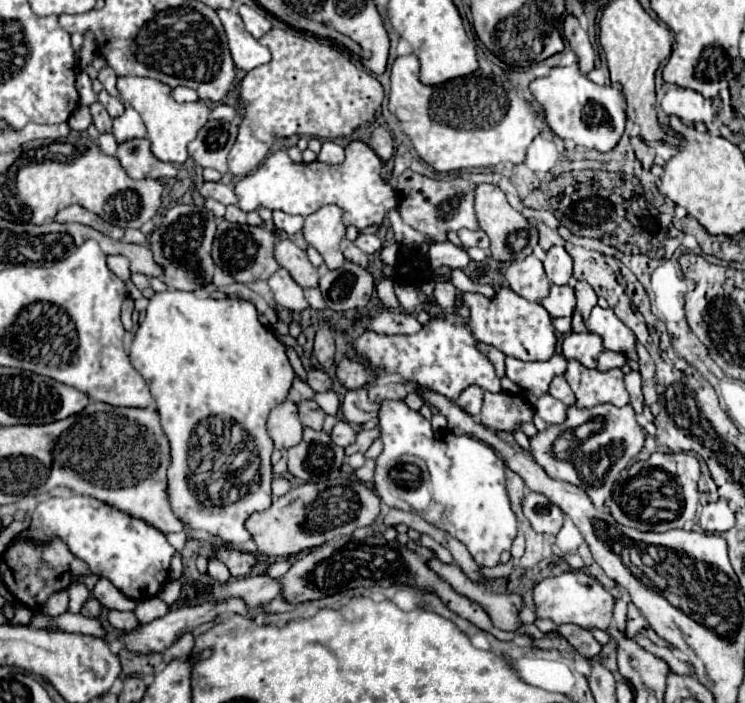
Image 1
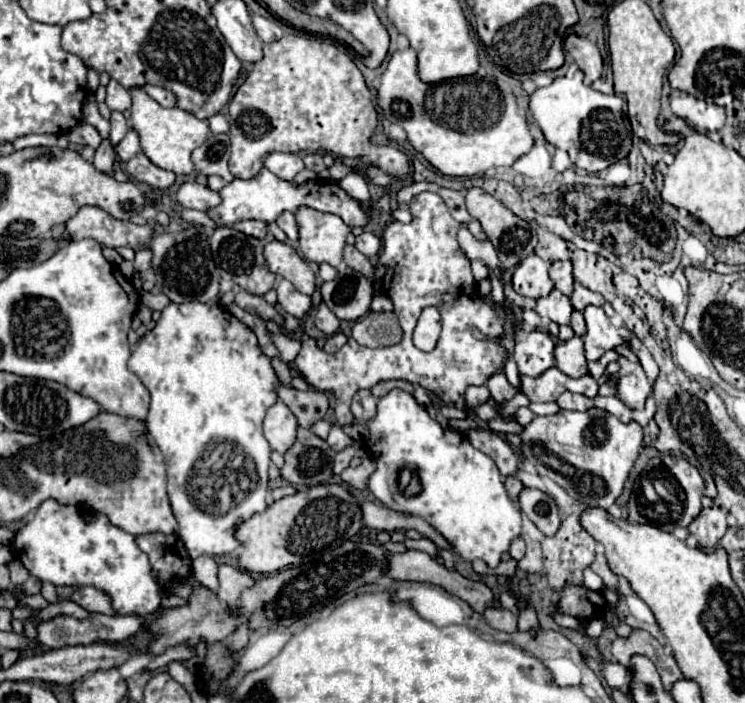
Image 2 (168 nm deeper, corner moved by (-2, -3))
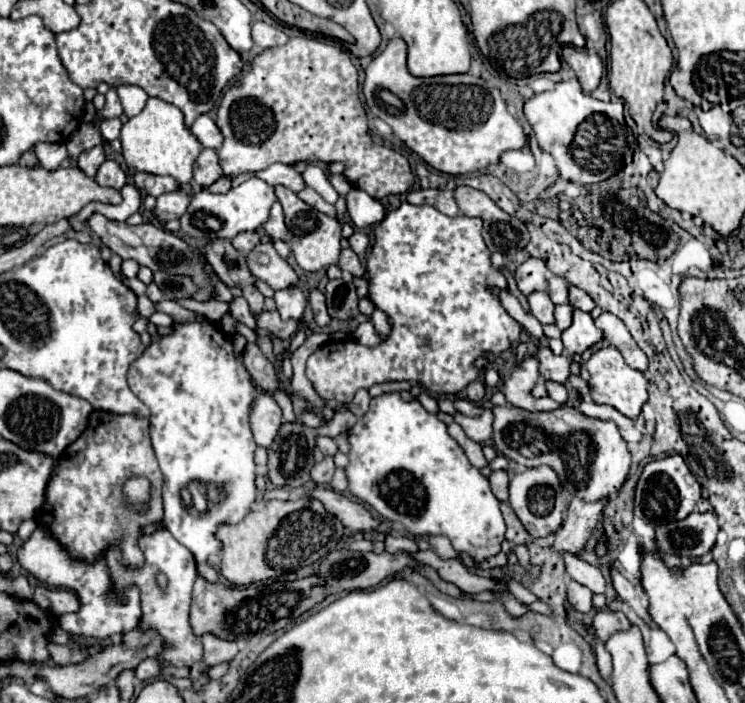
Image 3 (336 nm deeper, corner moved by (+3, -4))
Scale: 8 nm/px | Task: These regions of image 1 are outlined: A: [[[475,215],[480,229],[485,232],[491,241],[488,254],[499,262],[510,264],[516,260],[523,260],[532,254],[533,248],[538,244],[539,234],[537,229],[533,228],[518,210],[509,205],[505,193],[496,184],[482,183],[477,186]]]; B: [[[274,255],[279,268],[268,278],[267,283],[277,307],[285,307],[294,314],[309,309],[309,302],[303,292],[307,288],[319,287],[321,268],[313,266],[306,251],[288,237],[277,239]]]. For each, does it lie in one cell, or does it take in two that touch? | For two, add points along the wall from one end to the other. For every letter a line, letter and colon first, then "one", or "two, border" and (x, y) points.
A: one
B: two, border (279, 267), (281, 266), (303, 290)

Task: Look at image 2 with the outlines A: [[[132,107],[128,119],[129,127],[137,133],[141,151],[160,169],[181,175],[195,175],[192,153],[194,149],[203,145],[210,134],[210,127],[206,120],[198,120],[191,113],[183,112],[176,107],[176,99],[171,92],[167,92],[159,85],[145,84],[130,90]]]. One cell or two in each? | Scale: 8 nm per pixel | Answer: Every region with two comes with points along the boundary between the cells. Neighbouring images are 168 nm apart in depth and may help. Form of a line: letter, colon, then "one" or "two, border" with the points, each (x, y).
A: two, border (140, 89), (162, 106), (175, 106)

